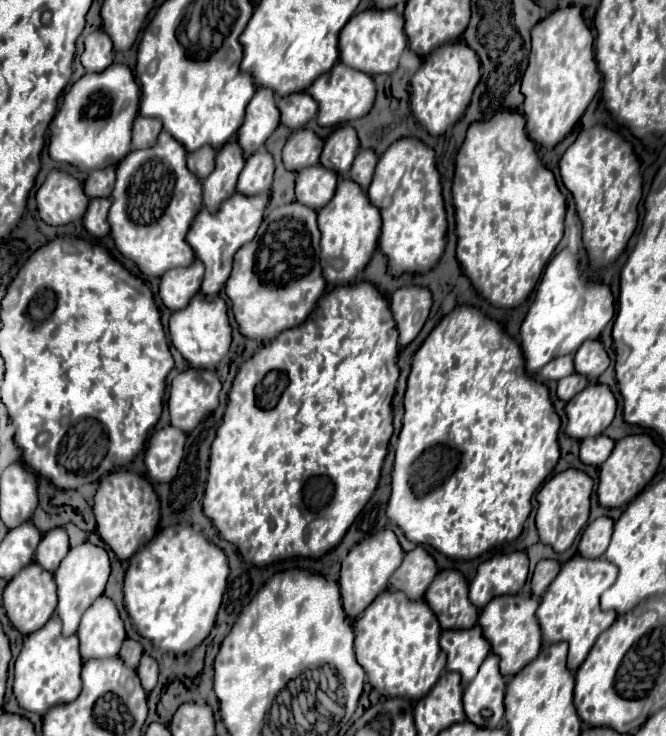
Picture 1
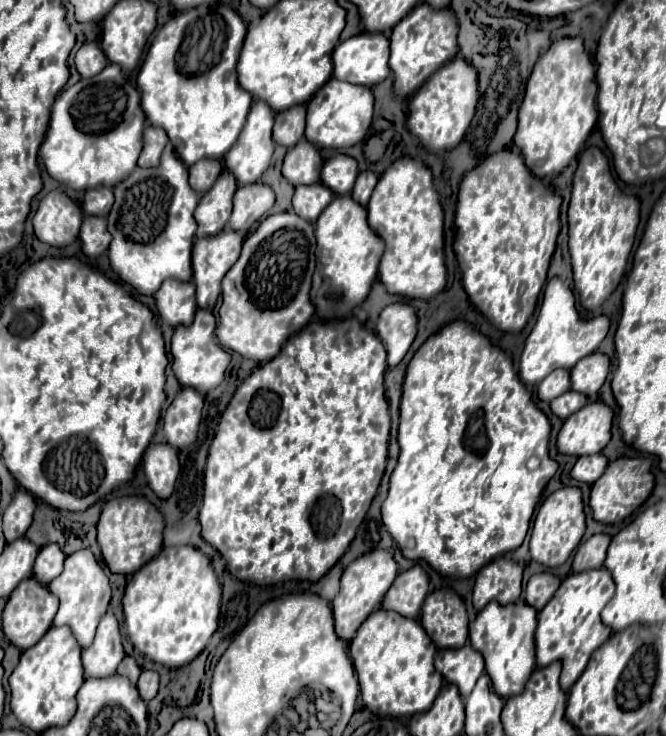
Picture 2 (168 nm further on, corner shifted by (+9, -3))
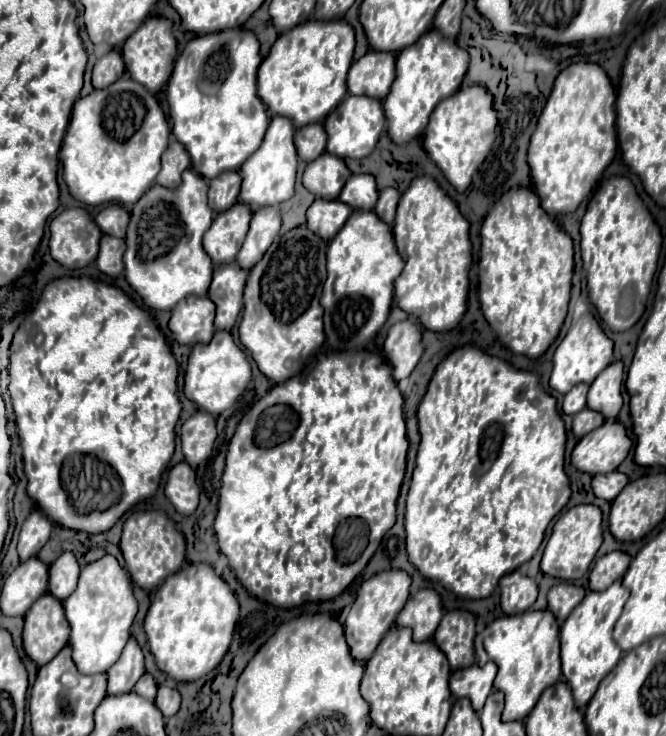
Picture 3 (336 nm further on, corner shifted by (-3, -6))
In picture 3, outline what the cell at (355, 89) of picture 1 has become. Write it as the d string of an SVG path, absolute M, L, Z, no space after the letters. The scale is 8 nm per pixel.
M350 94L324 120L324 130L328 134L326 150L330 154L340 156L340 158L366 158L374 150L384 126L386 126L386 118L384 118L384 110L382 110L382 102L380 100L368 98L368 96Z

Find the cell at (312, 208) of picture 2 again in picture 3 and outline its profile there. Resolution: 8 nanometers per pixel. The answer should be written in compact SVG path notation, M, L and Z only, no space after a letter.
M314 200L308 208L308 230L318 234L324 240L332 240L344 222L350 218L352 208L344 206L340 200Z

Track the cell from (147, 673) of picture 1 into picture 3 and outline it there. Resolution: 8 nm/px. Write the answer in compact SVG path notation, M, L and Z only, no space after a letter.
M160 686L158 696L156 696L156 706L164 714L164 718L174 716L180 710L180 694L178 694L178 690L168 688L168 686Z

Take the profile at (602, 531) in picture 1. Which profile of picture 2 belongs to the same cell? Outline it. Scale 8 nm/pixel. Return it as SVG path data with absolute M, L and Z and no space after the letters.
M596 533L584 543L580 543L572 561L572 571L578 573L578 571L602 567L608 545L610 545L610 535L604 535L604 533Z

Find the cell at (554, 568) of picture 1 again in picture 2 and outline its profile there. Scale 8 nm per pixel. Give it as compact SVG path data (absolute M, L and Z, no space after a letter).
M536 573L528 579L526 603L532 605L536 611L540 611L558 587L560 587L560 577L552 575L552 573Z

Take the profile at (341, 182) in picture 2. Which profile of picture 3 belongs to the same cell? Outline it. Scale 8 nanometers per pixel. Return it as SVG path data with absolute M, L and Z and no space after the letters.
M354 174L340 192L340 200L352 210L374 210L378 198L376 180L370 174Z

